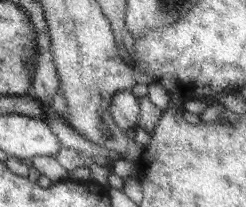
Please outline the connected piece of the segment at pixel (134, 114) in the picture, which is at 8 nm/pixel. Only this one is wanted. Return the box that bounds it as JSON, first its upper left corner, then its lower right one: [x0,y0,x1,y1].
[110,89,140,133]

